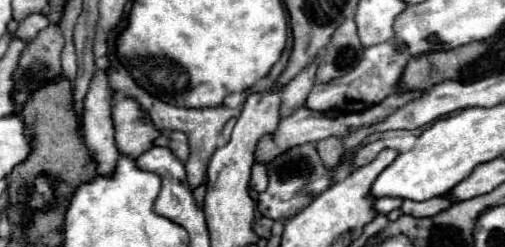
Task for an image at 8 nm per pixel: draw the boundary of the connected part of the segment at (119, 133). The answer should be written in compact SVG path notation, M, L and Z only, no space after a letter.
M116 95L112 103L112 123L116 131L118 153L136 159L140 153L152 147L152 141L160 135L158 129L150 125L144 109L130 97Z

